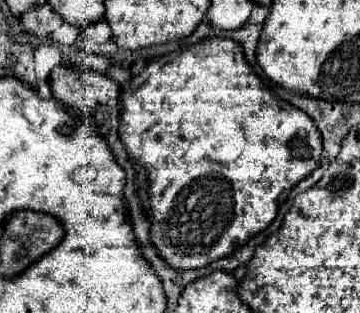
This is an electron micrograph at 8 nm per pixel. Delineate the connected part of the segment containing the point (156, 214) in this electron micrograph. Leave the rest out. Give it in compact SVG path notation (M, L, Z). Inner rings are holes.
M206 37L206 39L198 41L196 45L188 45L186 49L172 51L172 53L166 53L166 55L160 55L160 57L148 61L148 65L138 75L134 75L130 79L130 83L122 89L120 99L122 99L122 117L120 117L120 131L118 131L120 139L128 151L128 157L132 161L144 165L150 175L148 193L150 193L150 203L152 203L152 227L150 227L152 243L156 245L160 255L174 269L204 267L218 257L234 253L252 235L264 231L272 223L272 219L278 213L280 203L286 199L280 195L284 191L290 191L300 179L308 177L320 165L322 145L320 145L320 131L316 129L314 121L304 111L296 109L288 101L282 101L254 73L254 69L248 65L248 61L244 61L244 53L240 53L240 45L236 45L236 41L232 41L228 37Z

